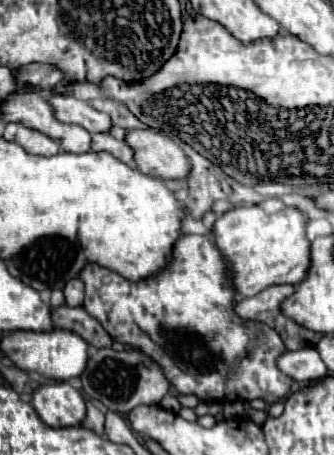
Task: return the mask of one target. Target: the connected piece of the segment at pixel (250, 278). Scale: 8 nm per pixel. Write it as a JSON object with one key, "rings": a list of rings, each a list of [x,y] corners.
{"rings":[[[243,205],[223,213],[213,227],[217,247],[237,269],[237,293],[253,297],[271,285],[299,285],[311,267],[311,239],[307,237],[307,217],[295,207],[283,207],[267,215],[259,205]]]}

